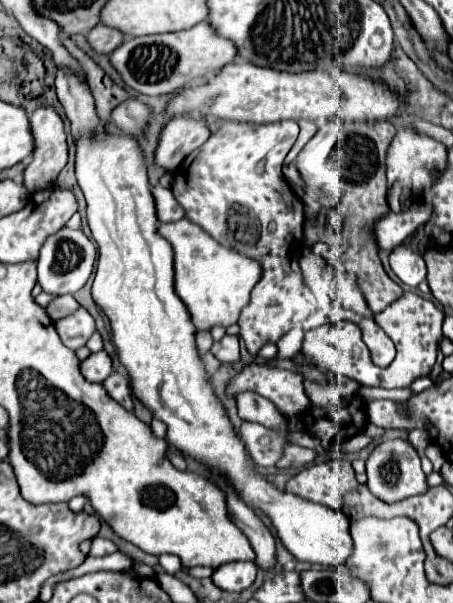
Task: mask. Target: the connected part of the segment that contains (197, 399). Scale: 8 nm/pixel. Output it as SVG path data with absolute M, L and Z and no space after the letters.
M98 127L96 137L92 141L78 141L76 147L76 179L88 203L88 225L92 237L98 245L96 259L96 277L92 285L92 297L96 305L106 313L112 325L112 339L118 347L118 355L122 365L130 375L130 383L138 399L168 425L166 441L180 449L184 455L194 457L216 473L226 473L232 487L240 493L240 497L250 505L262 509L274 523L278 539L282 545L298 559L310 561L318 565L342 567L346 565L346 557L352 553L352 537L350 537L350 519L342 511L334 511L326 505L318 505L306 501L298 495L276 489L272 483L264 481L250 463L250 457L238 437L232 431L232 423L226 417L226 411L216 401L210 381L204 371L204 363L196 351L194 337L196 329L186 313L184 303L174 293L174 267L172 267L172 247L170 243L156 233L158 219L154 197L150 193L150 183L144 167L144 157L134 141L134 137L118 137L110 131Z

